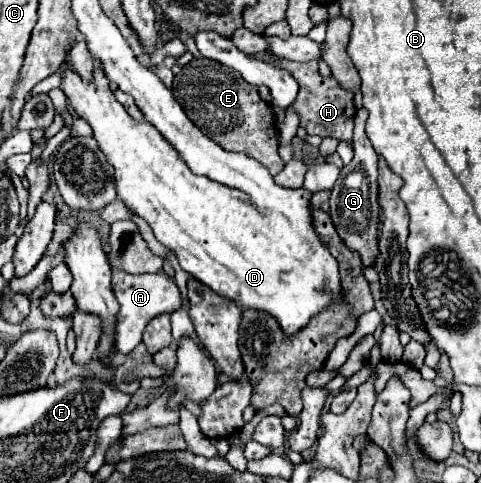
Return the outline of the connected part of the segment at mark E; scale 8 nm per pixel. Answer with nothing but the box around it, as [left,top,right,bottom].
[172,58,284,176]

